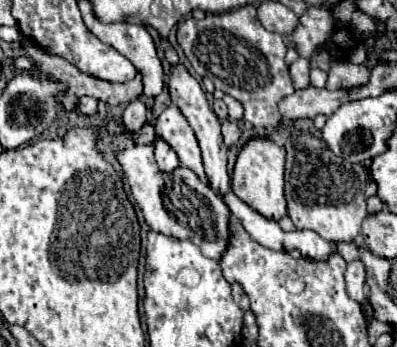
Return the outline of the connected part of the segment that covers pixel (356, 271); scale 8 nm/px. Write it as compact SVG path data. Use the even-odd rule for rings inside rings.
M352 260L346 268L346 290L350 298L358 302L366 300L366 268L360 260Z

